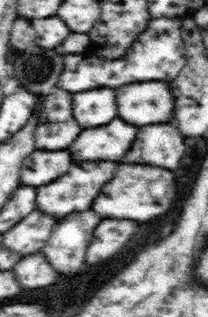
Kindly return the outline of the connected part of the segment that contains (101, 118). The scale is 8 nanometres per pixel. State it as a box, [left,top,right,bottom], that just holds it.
[73,88,117,128]

